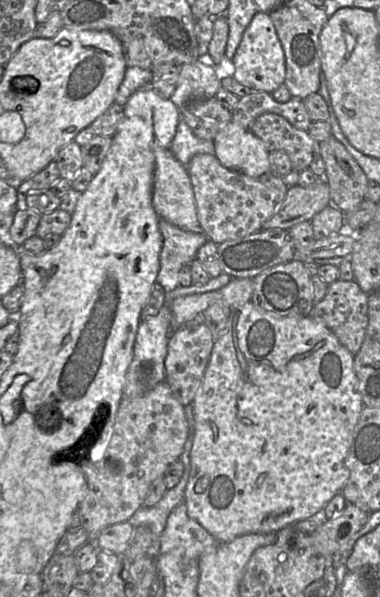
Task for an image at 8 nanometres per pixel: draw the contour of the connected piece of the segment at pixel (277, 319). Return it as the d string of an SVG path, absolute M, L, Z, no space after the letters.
M252 301L233 308L224 333L214 343L203 381L193 400L195 435L191 448L191 471L184 497L190 517L219 542L230 542L240 535L278 532L288 525L303 521L324 509L336 494L341 493L348 482L347 457L364 407L354 370L354 357L320 318L281 316L263 310Z

